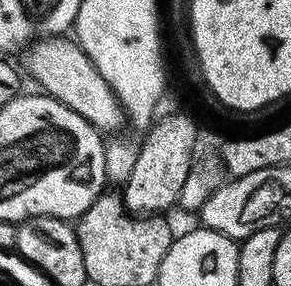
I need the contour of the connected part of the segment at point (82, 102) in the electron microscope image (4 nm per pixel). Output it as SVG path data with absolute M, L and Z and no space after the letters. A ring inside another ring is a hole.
M55 36L52 38L39 38L38 41L31 42L30 45L26 47L24 53L21 55L21 58L23 57L22 58L23 63L21 62L21 65L24 67L24 70L25 70L24 65L26 65L27 72L30 73L31 76L34 77L35 80L38 81L39 84L43 86L43 88L41 87L41 89L45 91L45 93L49 95L49 97L55 98L56 101L58 102L63 102L65 106L67 106L68 108L72 108L76 112L80 112L80 116L84 116L85 118L87 118L88 121L90 121L92 125L94 125L94 127L98 129L98 131L107 132L106 130L116 129L117 126L121 124L121 122L124 122L124 111L122 107L118 105L118 99L114 97L113 92L110 91L110 85L106 83L104 79L102 79L102 77L100 76L100 72L98 71L98 69L96 69L96 67L94 67L94 65L92 64L92 60L85 52L83 52L81 46L78 45L77 41L70 39L69 42L68 39L69 37L66 36Z

